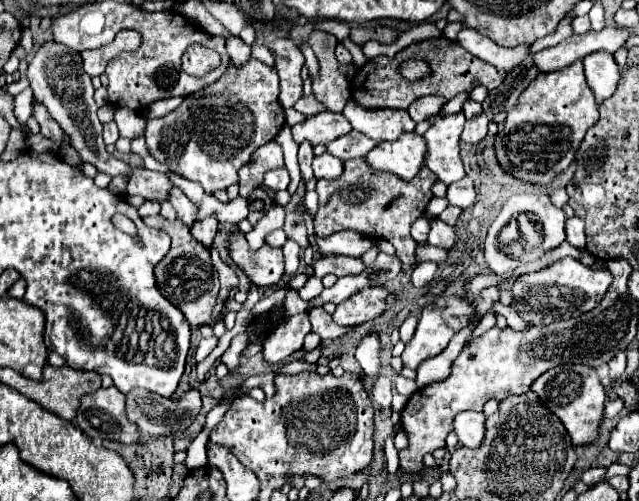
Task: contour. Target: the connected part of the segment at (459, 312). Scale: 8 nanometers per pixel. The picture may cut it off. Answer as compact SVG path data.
M440 296L440 298L436 298L436 302L430 308L424 308L422 310L422 316L418 320L414 338L406 344L406 350L402 354L404 366L416 370L422 360L432 358L432 356L438 356L448 346L450 338L468 324L470 314L472 314L472 304L468 300L456 298L456 296Z

